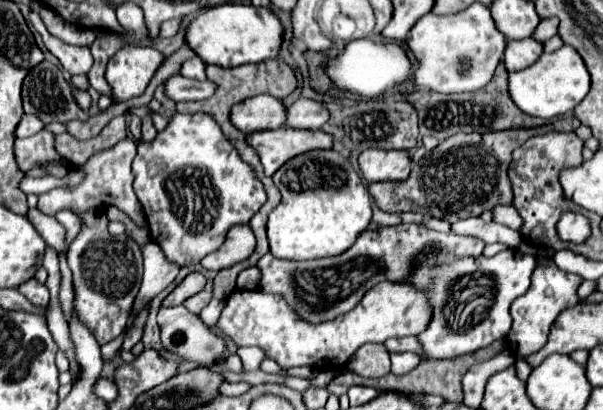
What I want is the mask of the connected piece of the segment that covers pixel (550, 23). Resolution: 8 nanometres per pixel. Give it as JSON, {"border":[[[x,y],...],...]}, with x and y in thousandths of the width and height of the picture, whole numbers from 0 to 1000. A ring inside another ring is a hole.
{"border":[[[909,44],[909,49],[899,49],[896,59],[892,59],[892,68],[886,73],[886,93],[889,98],[896,98],[896,102],[905,102],[909,93],[915,93],[919,83],[925,78],[925,54],[922,54],[922,44]]]}

